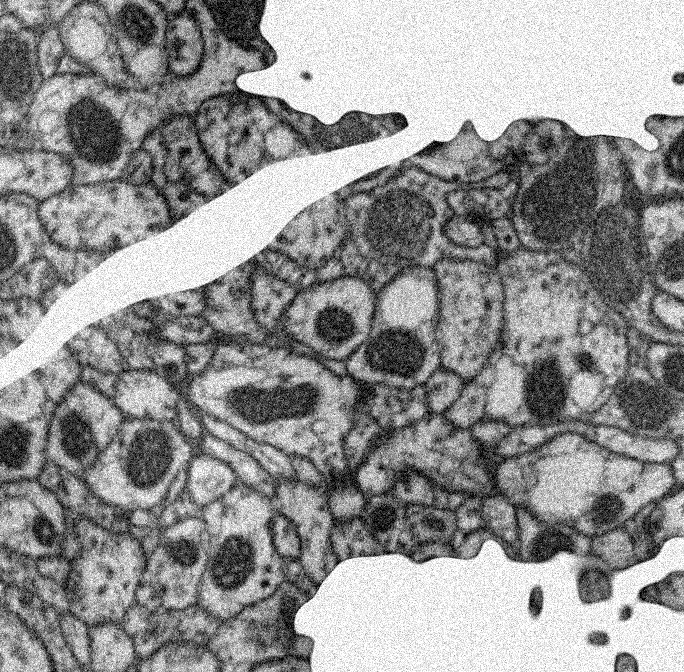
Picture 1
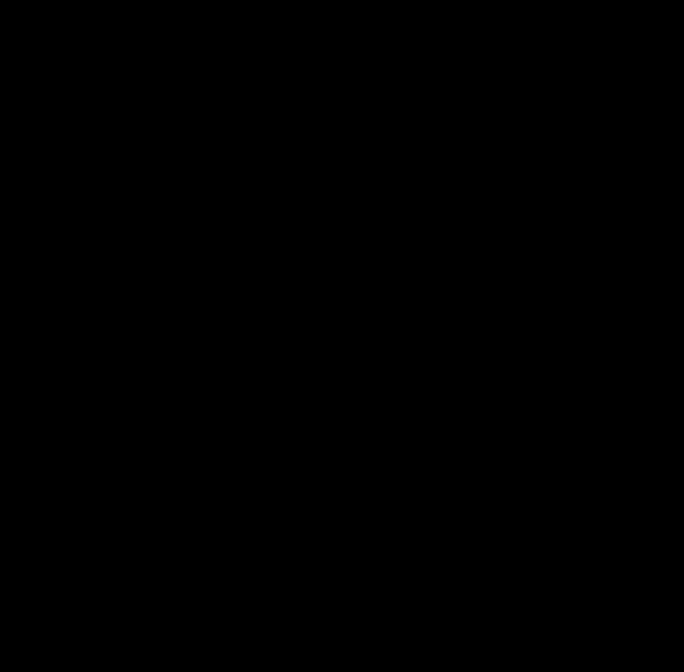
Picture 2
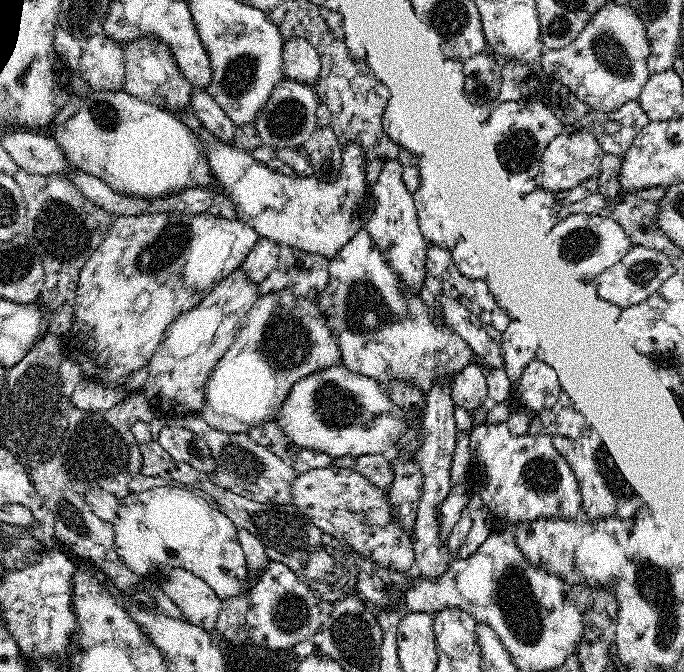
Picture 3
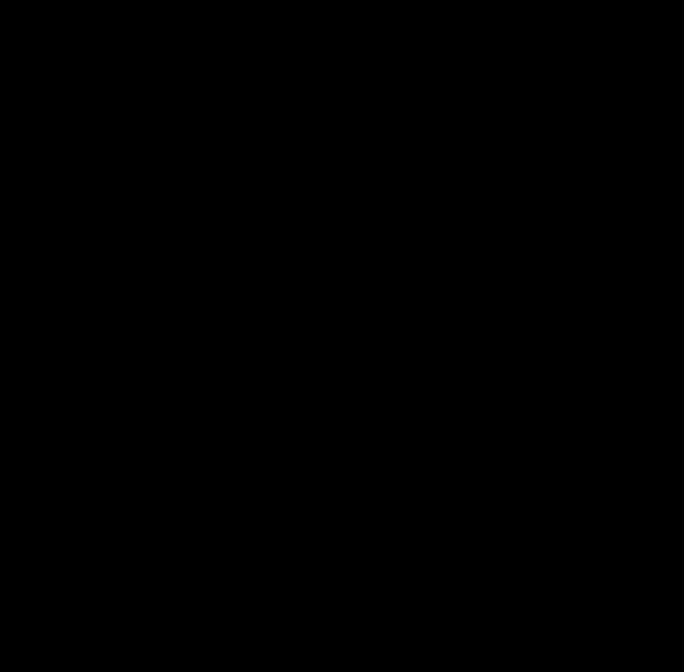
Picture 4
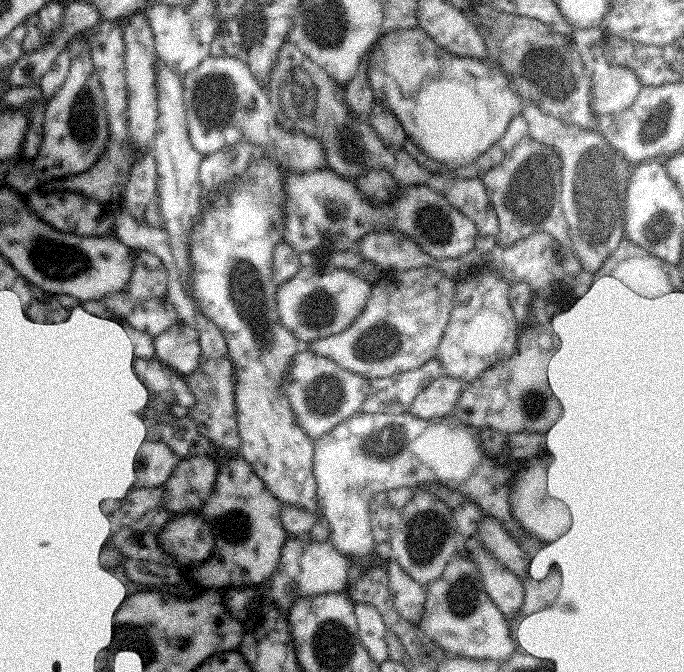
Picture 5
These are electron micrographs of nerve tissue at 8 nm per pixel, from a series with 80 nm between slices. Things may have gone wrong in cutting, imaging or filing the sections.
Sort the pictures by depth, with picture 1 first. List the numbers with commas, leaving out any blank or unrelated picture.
1, 3, 5

